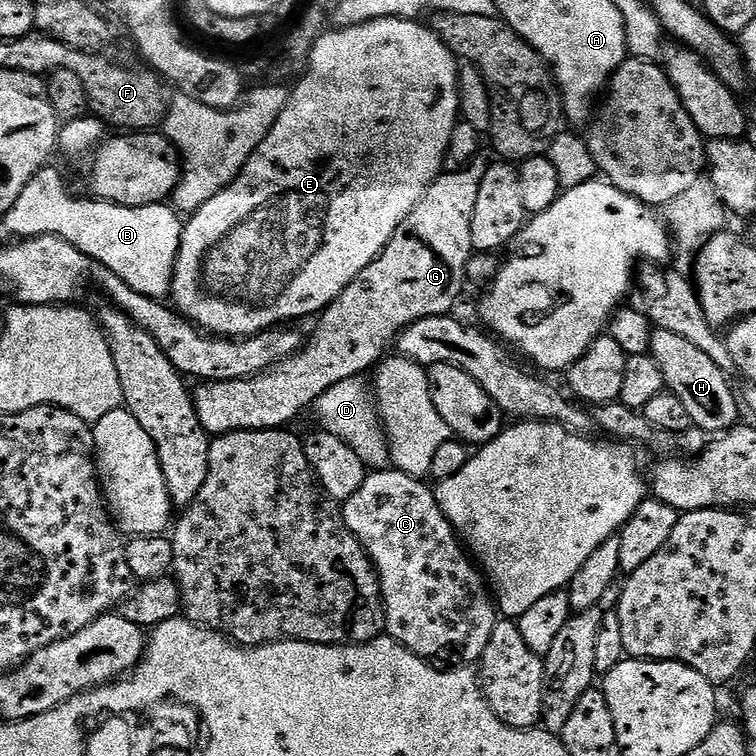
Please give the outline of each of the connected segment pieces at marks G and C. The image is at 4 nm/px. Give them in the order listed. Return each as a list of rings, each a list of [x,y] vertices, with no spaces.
[[[477,158],[472,163],[467,164],[465,168],[459,172],[444,172],[432,181],[432,185],[426,190],[426,194],[418,202],[418,206],[414,206],[414,210],[410,210],[408,217],[401,222],[398,230],[394,234],[394,238],[390,238],[387,246],[380,251],[380,255],[376,257],[374,262],[370,262],[370,266],[366,266],[366,270],[362,270],[362,274],[358,274],[358,278],[354,278],[354,282],[350,282],[350,286],[346,286],[346,290],[342,290],[342,294],[338,294],[338,298],[334,298],[334,302],[329,304],[323,312],[319,313],[318,319],[315,321],[316,329],[312,332],[312,337],[307,337],[306,343],[299,352],[293,356],[287,356],[284,360],[279,360],[276,364],[271,364],[267,370],[260,373],[259,376],[247,376],[245,380],[213,380],[204,382],[199,385],[200,389],[195,389],[194,399],[196,402],[196,413],[202,422],[205,432],[213,437],[225,436],[228,432],[237,434],[250,434],[254,430],[262,430],[263,428],[283,429],[284,424],[288,424],[295,418],[299,412],[304,412],[313,407],[316,399],[322,394],[326,394],[326,390],[330,390],[330,386],[338,386],[338,382],[346,382],[363,377],[363,372],[371,373],[373,369],[379,365],[380,361],[385,359],[388,347],[397,343],[398,337],[405,328],[409,328],[414,322],[418,322],[427,316],[447,316],[453,311],[452,307],[456,304],[456,299],[460,296],[460,291],[466,285],[468,261],[474,255],[472,247],[472,215],[474,214],[474,202],[478,202],[478,186],[482,186],[482,178],[486,167],[485,161]]]
[[[399,470],[373,471],[365,475],[359,490],[343,501],[344,520],[367,550],[380,576],[387,635],[429,662],[476,662],[486,650],[490,634],[494,634],[498,608],[481,569],[470,559],[460,537],[442,514],[435,491],[424,484],[427,483],[423,479]]]

